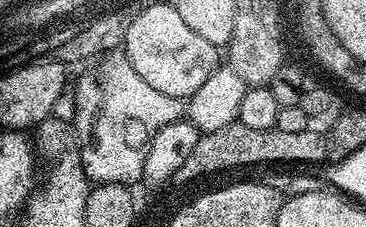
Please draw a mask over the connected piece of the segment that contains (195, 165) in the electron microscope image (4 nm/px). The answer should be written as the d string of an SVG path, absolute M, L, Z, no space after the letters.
M234 122L229 124L228 127L220 128L219 131L214 131L206 134L201 134L196 143L196 148L188 155L187 159L184 161L183 166L177 171L174 178L183 179L192 177L192 175L198 175L198 173L202 173L202 171L210 171L210 169L220 169L220 167L226 167L226 165L238 165L238 163L250 163L250 161L264 161L264 159L316 159L316 157L320 157L320 155L327 156L327 149L325 143L325 134L320 130L316 131L317 128L311 127L305 129L304 131L296 131L295 134L292 134L288 131L280 131L276 127L269 128L267 130L255 130L252 127L247 127L244 124L240 124L238 122Z

